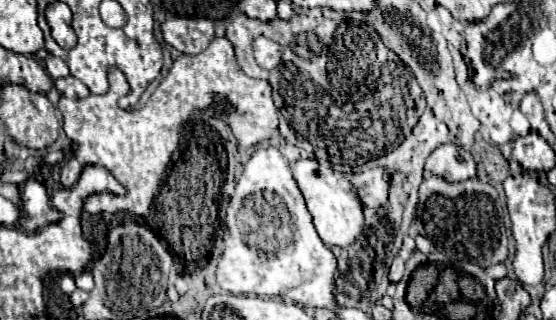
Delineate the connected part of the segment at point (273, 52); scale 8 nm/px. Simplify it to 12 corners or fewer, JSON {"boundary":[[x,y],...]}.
{"boundary":[[264,36],[256,38],[254,56],[264,68],[280,62],[282,46]]}

